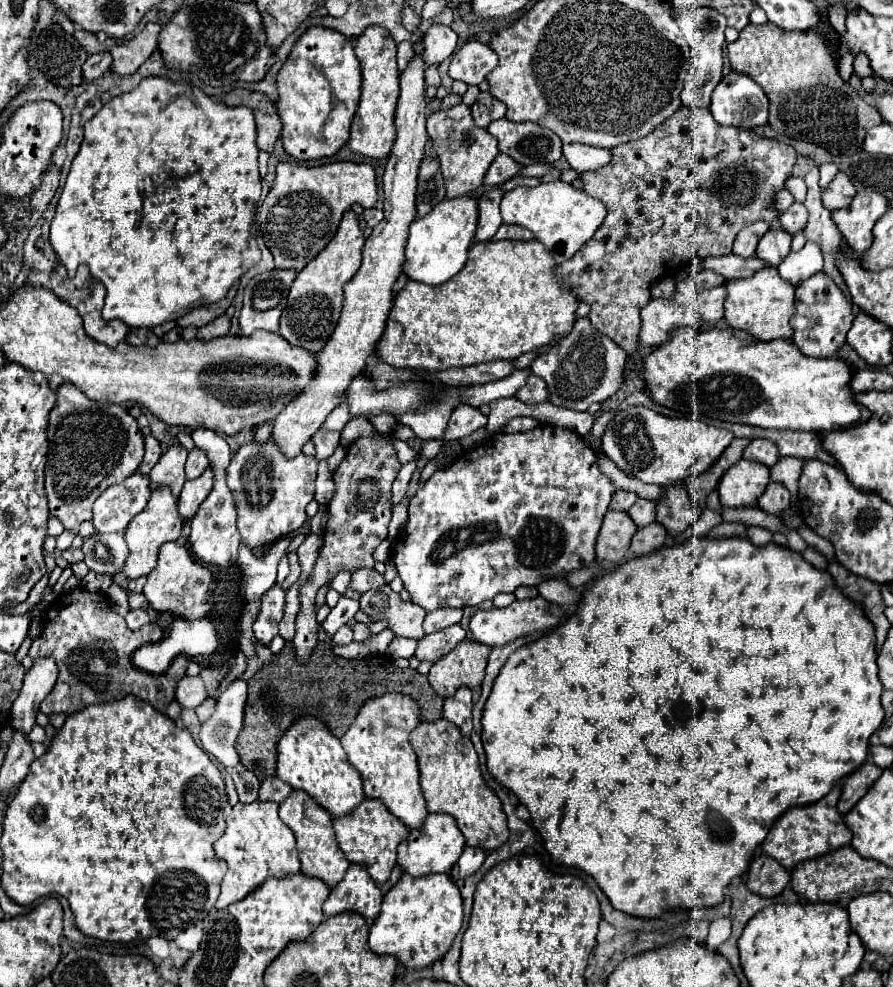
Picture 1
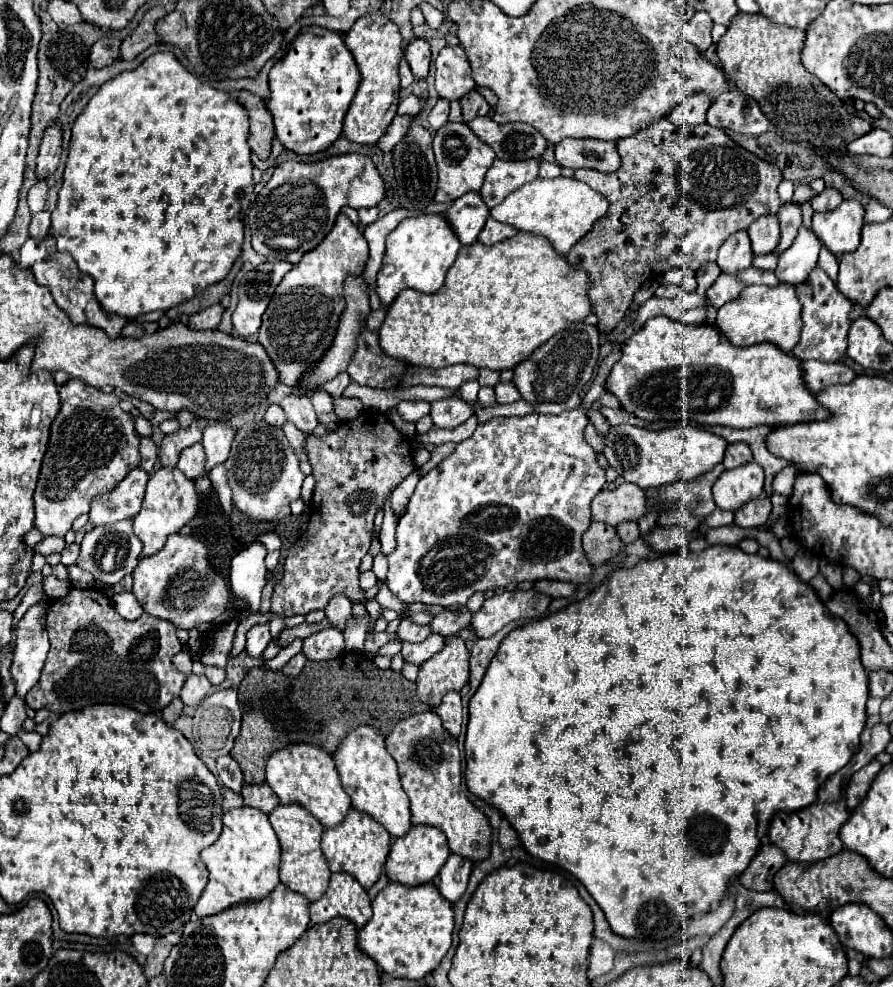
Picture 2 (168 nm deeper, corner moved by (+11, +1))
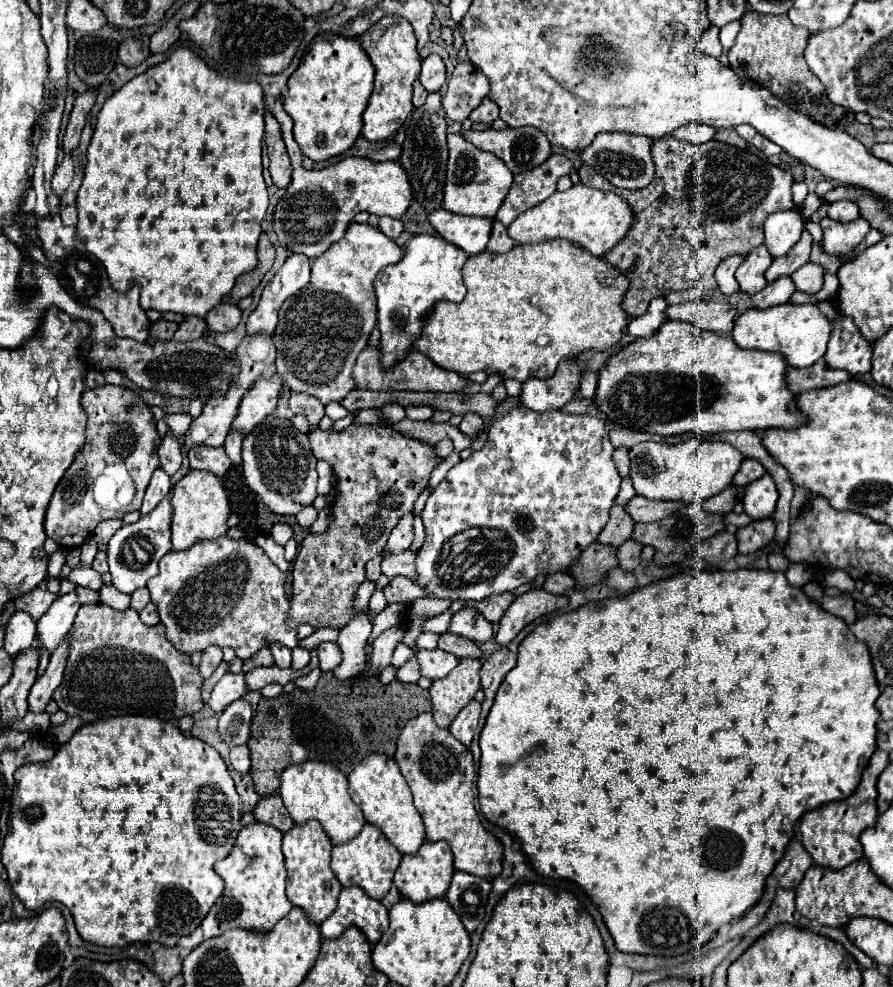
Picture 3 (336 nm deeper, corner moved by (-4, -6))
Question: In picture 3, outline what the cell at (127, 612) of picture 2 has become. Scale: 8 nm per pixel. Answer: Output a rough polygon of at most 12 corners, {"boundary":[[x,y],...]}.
{"boundary":[[153,602],[139,612],[147,626],[159,624],[159,612]]}

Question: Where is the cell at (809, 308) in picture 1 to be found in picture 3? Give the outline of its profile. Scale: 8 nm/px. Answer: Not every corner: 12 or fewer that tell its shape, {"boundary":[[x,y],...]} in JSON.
{"boundary":[[851,316],[831,324],[825,362],[851,374],[871,370],[871,344]]}

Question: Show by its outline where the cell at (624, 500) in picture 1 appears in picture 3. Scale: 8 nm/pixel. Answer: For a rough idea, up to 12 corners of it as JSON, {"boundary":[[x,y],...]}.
{"boundary":[[627,504],[611,508],[609,522],[597,538],[621,546],[633,536],[635,520]]}

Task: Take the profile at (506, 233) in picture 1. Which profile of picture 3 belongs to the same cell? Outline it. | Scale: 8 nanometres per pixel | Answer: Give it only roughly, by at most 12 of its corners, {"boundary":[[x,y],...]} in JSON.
{"boundary":[[495,220],[487,252],[503,254],[515,246],[507,228]]}

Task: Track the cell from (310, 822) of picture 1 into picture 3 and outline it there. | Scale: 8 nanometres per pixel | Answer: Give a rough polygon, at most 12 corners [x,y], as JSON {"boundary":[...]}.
{"boundary":[[315,820],[283,834],[287,898],[321,924],[341,882]]}

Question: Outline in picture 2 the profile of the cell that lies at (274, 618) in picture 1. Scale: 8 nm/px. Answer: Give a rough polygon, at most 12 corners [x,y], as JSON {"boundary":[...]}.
{"boundary":[[254,625],[246,635],[246,653],[262,657],[272,635],[268,625]]}

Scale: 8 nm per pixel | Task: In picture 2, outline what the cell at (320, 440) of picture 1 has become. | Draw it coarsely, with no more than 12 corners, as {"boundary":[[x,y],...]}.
{"boundary":[[306,395],[280,403],[302,433],[312,433],[318,419]]}

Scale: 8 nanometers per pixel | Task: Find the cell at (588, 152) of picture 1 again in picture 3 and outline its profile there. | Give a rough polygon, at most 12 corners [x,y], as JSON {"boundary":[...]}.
{"boundary":[[599,134],[581,162],[619,188],[653,180],[651,140]]}

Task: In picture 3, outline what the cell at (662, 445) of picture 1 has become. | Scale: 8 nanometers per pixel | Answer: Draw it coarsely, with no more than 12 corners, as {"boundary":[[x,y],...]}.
{"boundary":[[641,442],[631,480],[651,500],[705,502],[743,454],[727,442]]}

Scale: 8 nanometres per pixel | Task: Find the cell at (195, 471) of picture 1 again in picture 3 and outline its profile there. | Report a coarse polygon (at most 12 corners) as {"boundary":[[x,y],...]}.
{"boundary":[[223,446],[193,448],[191,468],[223,476],[231,468]]}

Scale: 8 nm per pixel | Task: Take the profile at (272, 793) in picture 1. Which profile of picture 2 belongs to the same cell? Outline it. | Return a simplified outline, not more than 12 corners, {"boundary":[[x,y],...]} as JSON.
{"boundary":[[266,783],[244,785],[246,807],[270,813],[278,805]]}

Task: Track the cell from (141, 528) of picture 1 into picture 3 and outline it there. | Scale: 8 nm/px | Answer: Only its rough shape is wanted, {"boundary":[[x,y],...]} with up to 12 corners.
{"boundary":[[207,470],[171,488],[171,550],[227,532],[227,494]]}

